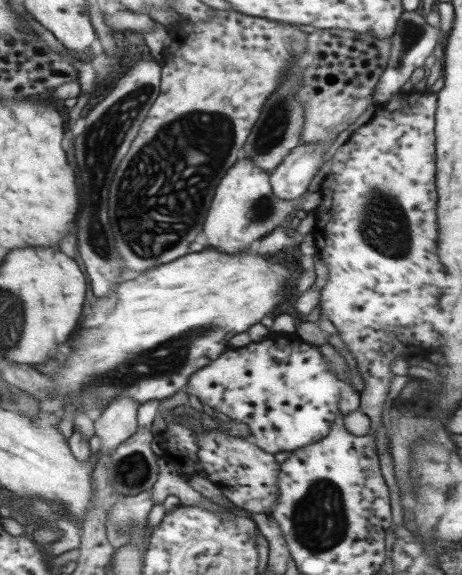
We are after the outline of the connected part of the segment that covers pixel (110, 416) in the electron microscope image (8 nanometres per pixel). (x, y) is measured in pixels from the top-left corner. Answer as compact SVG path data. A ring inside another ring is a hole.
M117 398L110 402L100 416L94 416L94 430L101 438L99 455L112 454L117 446L136 433L139 406L131 398Z

